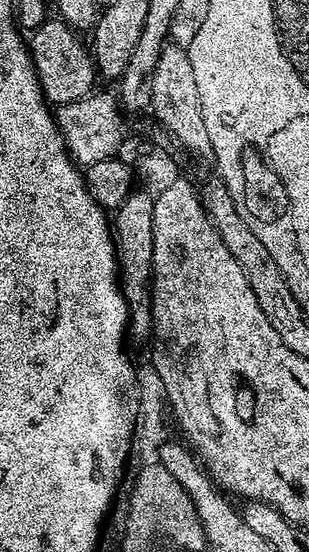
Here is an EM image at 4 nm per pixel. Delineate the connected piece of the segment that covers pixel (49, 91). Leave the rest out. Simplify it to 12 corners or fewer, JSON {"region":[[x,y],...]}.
{"region":[[59,19],[26,44],[40,90],[53,106],[97,88],[94,58]]}

